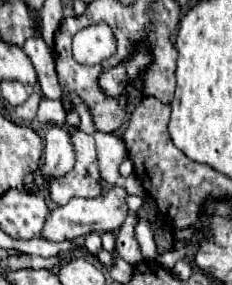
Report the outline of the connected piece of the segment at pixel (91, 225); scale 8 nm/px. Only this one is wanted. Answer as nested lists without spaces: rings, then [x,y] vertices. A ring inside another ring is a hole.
[[[118,186],[110,188],[108,192],[102,192],[96,198],[72,198],[68,204],[58,206],[48,214],[48,220],[44,224],[44,230],[40,238],[44,240],[76,240],[80,236],[86,236],[90,232],[114,232],[118,230],[126,220],[126,192]]]

